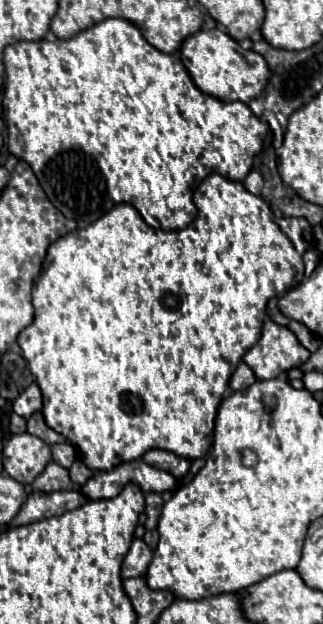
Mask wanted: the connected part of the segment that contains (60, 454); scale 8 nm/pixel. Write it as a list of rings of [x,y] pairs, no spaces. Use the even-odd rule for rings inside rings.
[[[63,442],[51,446],[51,452],[53,452],[53,460],[55,460],[57,464],[61,464],[63,468],[69,468],[69,466],[75,461],[75,456],[77,456],[75,446],[69,444],[69,442]]]

